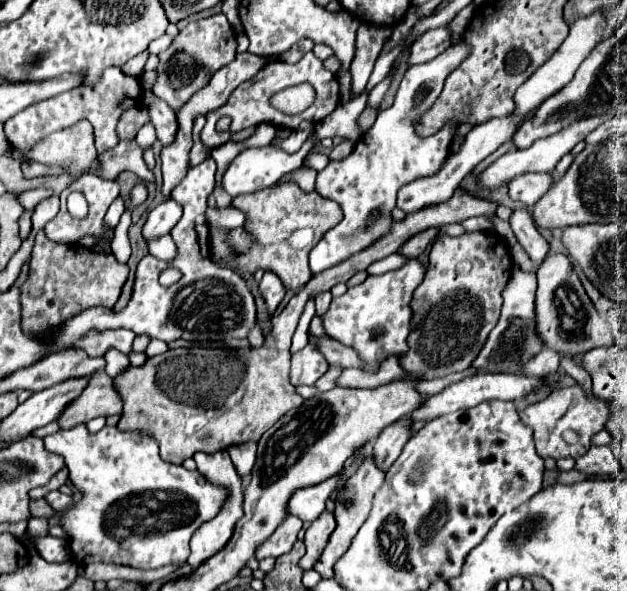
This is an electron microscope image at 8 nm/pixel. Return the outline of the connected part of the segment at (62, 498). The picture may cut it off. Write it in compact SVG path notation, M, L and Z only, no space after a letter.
M59 490L49 492L45 498L47 498L47 502L49 502L57 512L63 512L63 510L67 510L67 508L73 504L73 496L67 496L67 494L59 492Z

